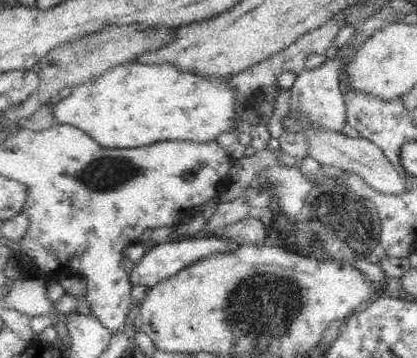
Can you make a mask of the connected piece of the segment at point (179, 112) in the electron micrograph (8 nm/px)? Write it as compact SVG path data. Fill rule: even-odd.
M128 62L123 65L115 65L115 67L109 69L92 77L89 81L83 82L81 85L72 88L71 94L66 98L61 98L59 103L56 103L54 108L55 122L59 125L73 125L75 128L79 128L81 132L85 132L87 136L91 136L97 144L105 148L124 149L135 148L155 144L163 141L189 141L193 143L204 143L205 141L216 140L219 135L224 133L233 132L233 119L235 119L235 99L234 89L226 83L229 75L224 77L205 77L204 75L197 75L190 71L181 71L174 65L168 63L153 63L153 65L143 65L142 63Z

